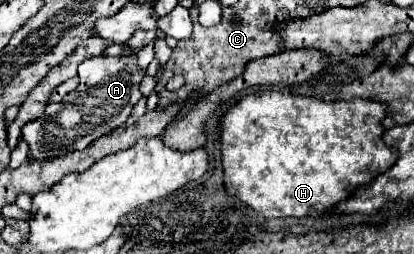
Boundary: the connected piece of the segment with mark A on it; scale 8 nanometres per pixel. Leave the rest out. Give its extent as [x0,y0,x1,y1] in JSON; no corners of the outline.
[22,55,144,161]

